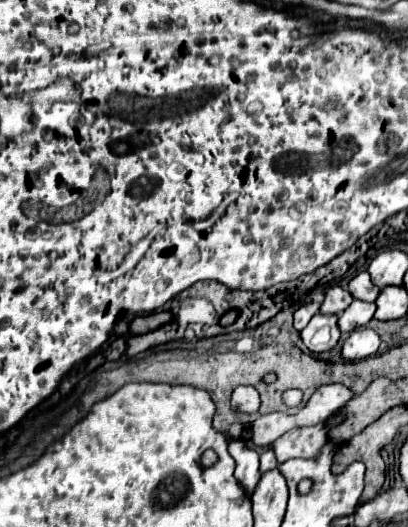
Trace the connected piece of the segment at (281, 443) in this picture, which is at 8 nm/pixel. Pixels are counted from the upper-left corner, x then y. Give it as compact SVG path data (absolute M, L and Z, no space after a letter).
M336 411L324 425L314 425L314 427L298 427L290 429L282 437L278 437L272 443L272 449L276 453L278 463L288 461L292 457L304 457L312 459L320 455L320 449L326 445L326 431L334 427L342 419L342 413Z

